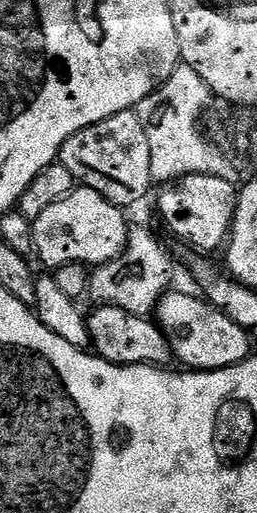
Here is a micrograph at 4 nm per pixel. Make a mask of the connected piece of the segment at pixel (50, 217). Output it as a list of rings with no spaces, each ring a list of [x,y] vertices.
[[[79,185],[64,200],[56,200],[47,208],[37,220],[32,223],[34,227],[34,254],[44,265],[57,268],[64,264],[80,264],[87,268],[97,268],[113,258],[122,255],[128,240],[129,226],[126,225],[126,216],[121,206],[114,206],[100,192],[92,188]]]

